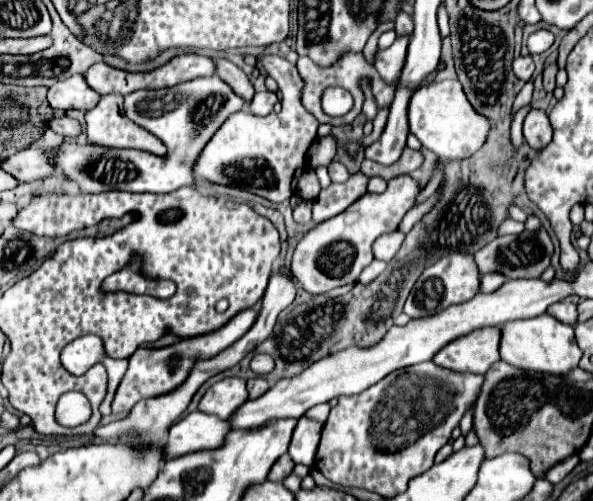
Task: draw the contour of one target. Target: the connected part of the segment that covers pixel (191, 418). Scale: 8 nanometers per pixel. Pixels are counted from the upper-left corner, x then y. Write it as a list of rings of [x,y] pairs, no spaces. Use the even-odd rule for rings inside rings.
[[[196,410],[170,428],[168,442],[164,446],[166,460],[190,452],[216,450],[224,446],[224,438],[230,430],[230,422]]]

